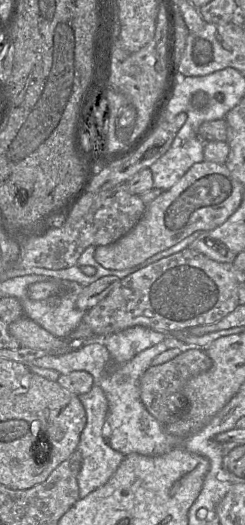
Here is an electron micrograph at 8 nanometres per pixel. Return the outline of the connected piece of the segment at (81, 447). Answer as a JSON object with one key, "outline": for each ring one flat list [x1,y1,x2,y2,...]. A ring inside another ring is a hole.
{"outline":[[93,385,91,390,78,396,86,412,86,425,81,432,77,450,82,456,82,466,78,474,79,495,86,497,95,489,108,482,124,459,125,455,112,449,108,443,108,430,106,420,108,414,108,401,104,391,98,385]]}

